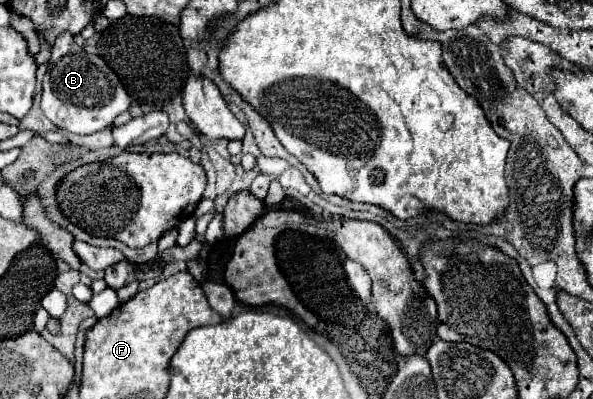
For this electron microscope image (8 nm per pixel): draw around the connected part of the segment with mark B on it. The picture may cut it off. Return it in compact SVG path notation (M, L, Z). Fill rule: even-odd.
M59 33L43 77L41 109L57 129L77 135L91 135L105 127L113 127L115 117L131 109L131 97L115 71L99 55L85 53L73 41L71 33Z

